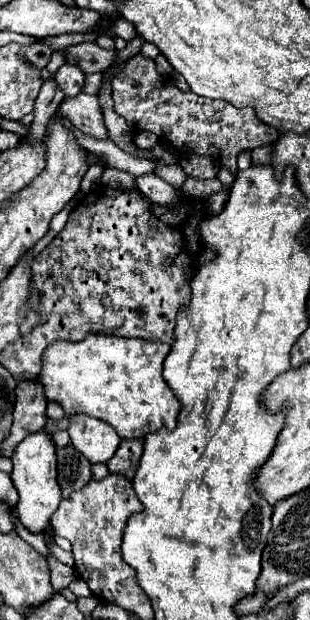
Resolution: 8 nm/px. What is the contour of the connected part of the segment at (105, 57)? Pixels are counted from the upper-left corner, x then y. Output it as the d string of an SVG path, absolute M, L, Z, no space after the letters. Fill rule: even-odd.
M85 42L67 48L67 62L79 66L85 74L105 72L115 58L117 58L117 50L103 50L95 42Z

